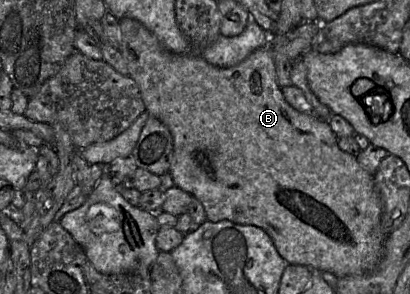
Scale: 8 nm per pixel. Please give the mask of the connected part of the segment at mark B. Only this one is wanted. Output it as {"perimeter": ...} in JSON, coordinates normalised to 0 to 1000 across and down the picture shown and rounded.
{"perimeter":[[[300,61],[288,68],[288,82],[288,170],[307,211],[315,259],[341,306],[354,378],[388,405],[422,466],[422,517],[412,571],[422,626],[495,697],[505,752],[527,759],[556,748],[576,762],[627,769],[654,796],[676,857],[702,898],[744,905],[783,929],[802,925],[822,946],[895,932],[920,908],[934,867],[944,803],[929,769],[929,687],[912,636],[912,599],[876,561],[866,531],[824,500],[824,466],[810,446],[802,408],[785,408],[766,388],[729,381],[695,340],[673,265],[663,180],[668,143],[656,143],[649,160],[622,170],[568,228],[539,231],[510,218],[485,173],[466,184],[427,184],[405,170],[383,126],[334,68]]]}

